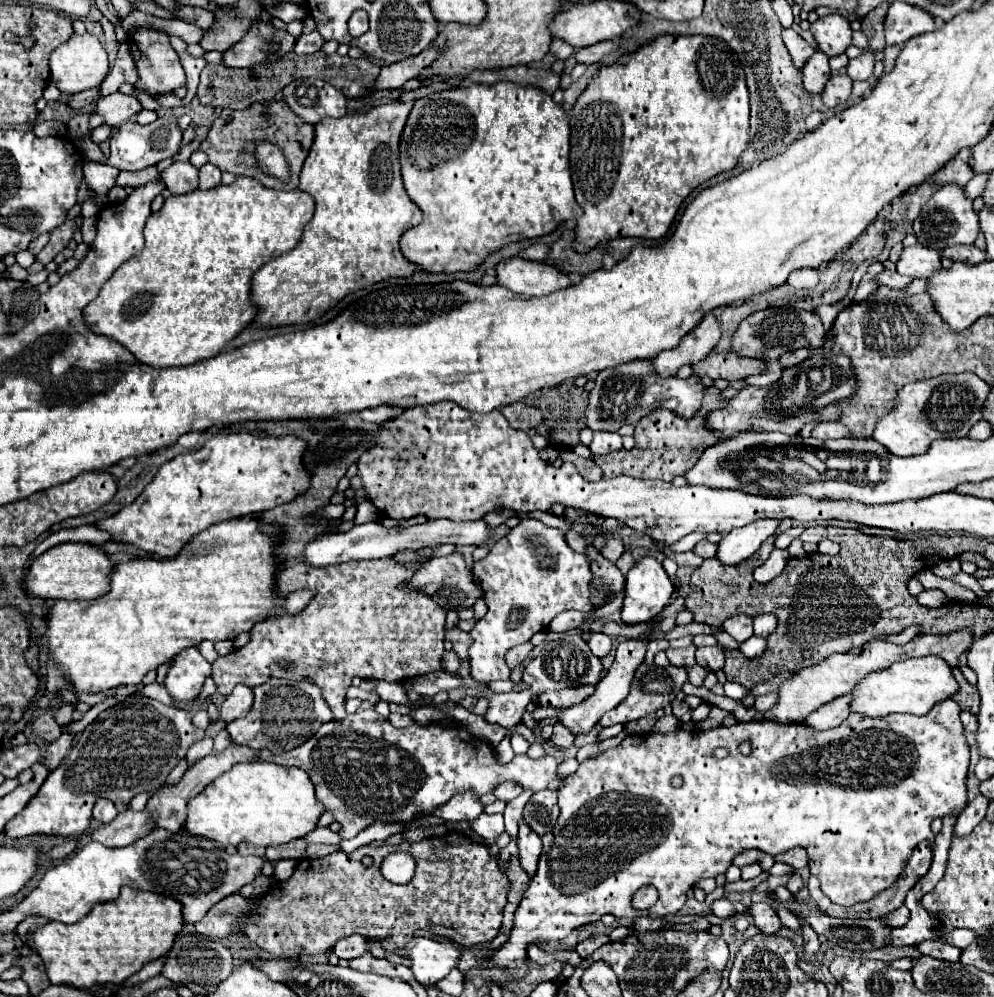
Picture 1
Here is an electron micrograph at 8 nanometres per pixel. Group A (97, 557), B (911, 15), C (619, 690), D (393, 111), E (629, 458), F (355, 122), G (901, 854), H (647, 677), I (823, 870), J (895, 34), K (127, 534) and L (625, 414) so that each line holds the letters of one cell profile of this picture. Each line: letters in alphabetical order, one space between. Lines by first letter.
A
B J
C
D F
E
G I
H
K
L

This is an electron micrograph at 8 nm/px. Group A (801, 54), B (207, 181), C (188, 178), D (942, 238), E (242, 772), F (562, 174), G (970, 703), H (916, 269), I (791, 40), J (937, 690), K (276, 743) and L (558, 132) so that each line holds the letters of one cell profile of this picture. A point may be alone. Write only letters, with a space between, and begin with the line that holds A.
A I
B
C
D
E
F L
G
H
J
K

